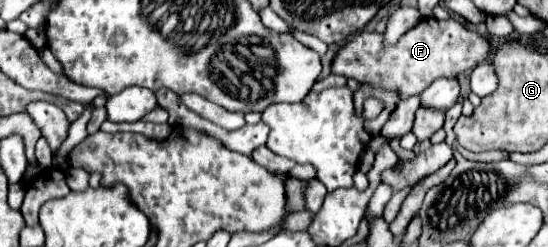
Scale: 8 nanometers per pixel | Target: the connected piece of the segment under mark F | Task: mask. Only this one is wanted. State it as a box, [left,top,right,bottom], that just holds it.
[332,17,490,97]

